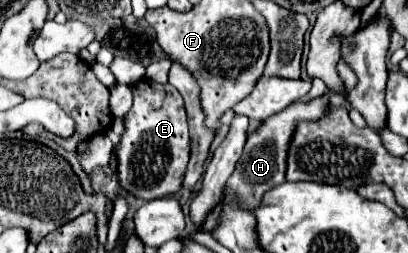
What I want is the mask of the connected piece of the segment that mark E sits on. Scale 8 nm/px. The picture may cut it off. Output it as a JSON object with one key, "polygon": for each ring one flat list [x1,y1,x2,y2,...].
{"polygon":[[140,80,134,90,134,104,124,116,124,134,114,146,118,184,142,200,170,198,182,188,190,160,190,134,180,92,170,84]]}

